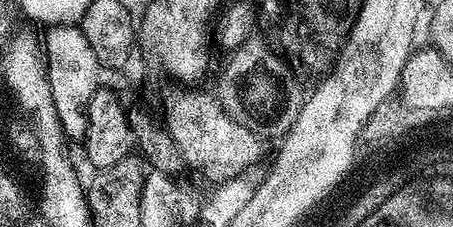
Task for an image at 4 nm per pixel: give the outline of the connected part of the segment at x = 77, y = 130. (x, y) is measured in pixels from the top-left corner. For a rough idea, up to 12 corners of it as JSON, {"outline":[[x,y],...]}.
{"outline":[[48,28],[45,60],[68,142],[87,140],[101,66],[82,28]]}

